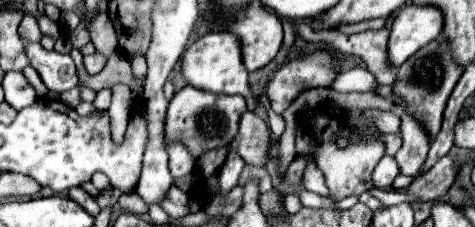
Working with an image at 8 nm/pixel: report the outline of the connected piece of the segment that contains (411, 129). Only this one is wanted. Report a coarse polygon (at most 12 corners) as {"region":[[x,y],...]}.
{"region":[[401,116],[399,172],[417,176],[431,140],[423,126]]}

